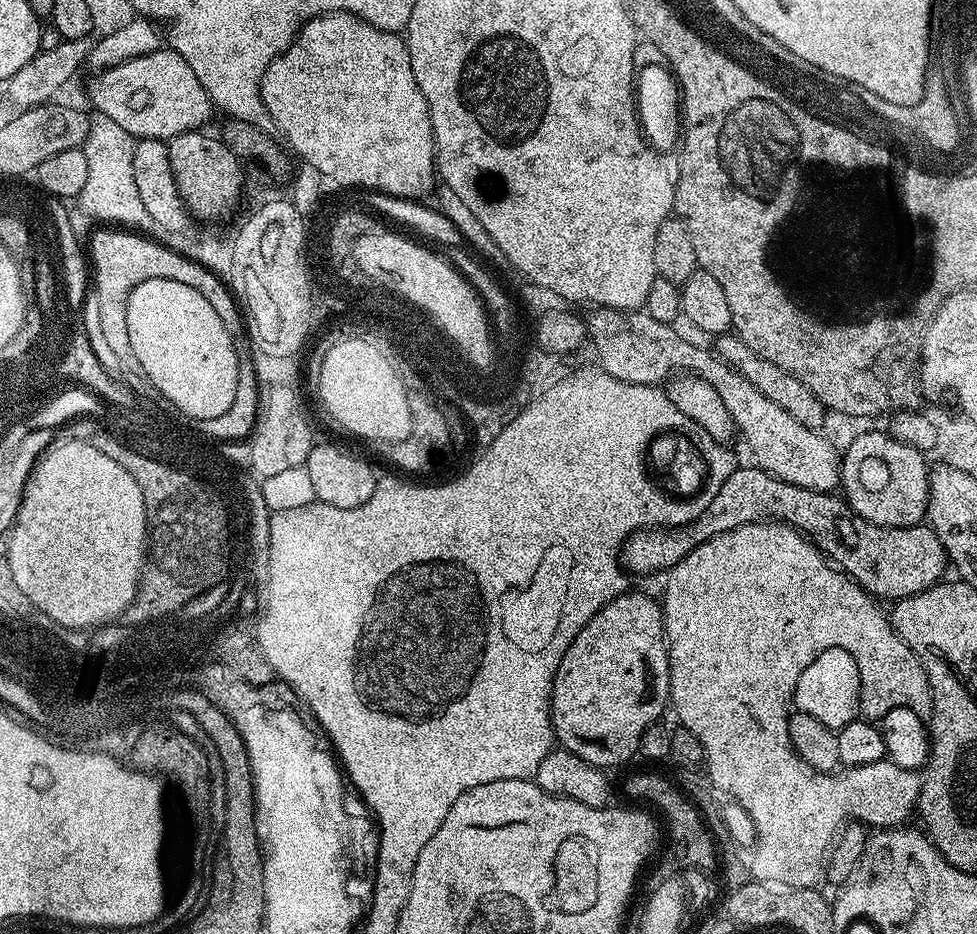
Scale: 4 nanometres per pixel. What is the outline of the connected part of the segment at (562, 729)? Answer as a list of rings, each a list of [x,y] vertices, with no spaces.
[[[625,590],[621,596],[615,596],[606,606],[602,606],[602,610],[598,610],[598,614],[594,614],[594,618],[590,618],[590,622],[586,622],[586,626],[582,626],[582,630],[574,638],[574,642],[570,642],[566,654],[562,654],[562,662],[558,662],[558,670],[552,683],[552,731],[559,747],[578,754],[578,758],[590,762],[595,768],[613,770],[612,768],[618,767],[619,764],[626,763],[632,755],[635,757],[639,753],[640,739],[644,731],[663,717],[660,715],[663,714],[664,707],[666,709],[669,707],[669,686],[668,642],[664,638],[664,609],[661,601],[657,597],[655,600],[654,597],[647,596],[644,592]]]

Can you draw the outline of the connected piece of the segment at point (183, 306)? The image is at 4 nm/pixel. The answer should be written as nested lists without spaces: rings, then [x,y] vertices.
[[[150,278],[150,282],[144,283],[137,289],[137,299],[140,304],[128,303],[128,324],[122,332],[132,332],[132,345],[129,348],[136,348],[136,356],[144,360],[144,368],[148,368],[148,383],[153,389],[157,388],[165,396],[167,403],[180,404],[180,414],[184,412],[196,412],[196,416],[216,416],[216,412],[224,412],[228,404],[232,404],[232,392],[236,392],[236,356],[232,356],[232,344],[228,344],[228,336],[224,336],[224,328],[220,328],[220,320],[216,320],[216,312],[212,312],[214,306],[208,308],[204,304],[206,298],[200,300],[202,295],[196,296],[192,288],[184,288],[184,284],[168,284],[168,280],[161,278]]]

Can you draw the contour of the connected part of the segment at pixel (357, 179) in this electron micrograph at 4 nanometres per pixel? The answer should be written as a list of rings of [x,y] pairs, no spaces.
[[[328,12],[324,16],[316,16],[313,20],[304,21],[300,32],[291,46],[285,50],[266,70],[262,78],[260,87],[260,97],[262,102],[266,102],[266,110],[270,110],[270,118],[274,118],[276,132],[282,137],[283,143],[287,145],[293,153],[297,152],[301,156],[303,163],[313,169],[313,171],[329,181],[337,180],[340,184],[345,184],[345,189],[352,189],[358,184],[375,184],[381,191],[390,193],[392,196],[421,198],[433,191],[438,184],[438,173],[436,171],[436,139],[432,133],[432,119],[426,98],[414,78],[414,70],[410,66],[410,54],[403,35],[386,30],[378,30],[370,26],[364,20],[359,20],[357,16],[352,16],[349,12]]]

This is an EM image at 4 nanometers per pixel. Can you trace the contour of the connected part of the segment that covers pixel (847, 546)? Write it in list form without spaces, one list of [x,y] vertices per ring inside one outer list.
[[[736,467],[730,478],[722,482],[718,494],[714,494],[714,502],[681,528],[642,528],[633,532],[620,547],[620,563],[625,573],[667,573],[690,550],[718,534],[726,534],[726,530],[772,521],[788,524],[808,537],[841,572],[851,576],[869,596],[881,601],[905,600],[945,579],[944,571],[949,571],[950,561],[931,527],[923,523],[909,528],[878,526],[858,515],[839,495],[790,486],[790,482],[782,482],[760,468],[747,467]]]

